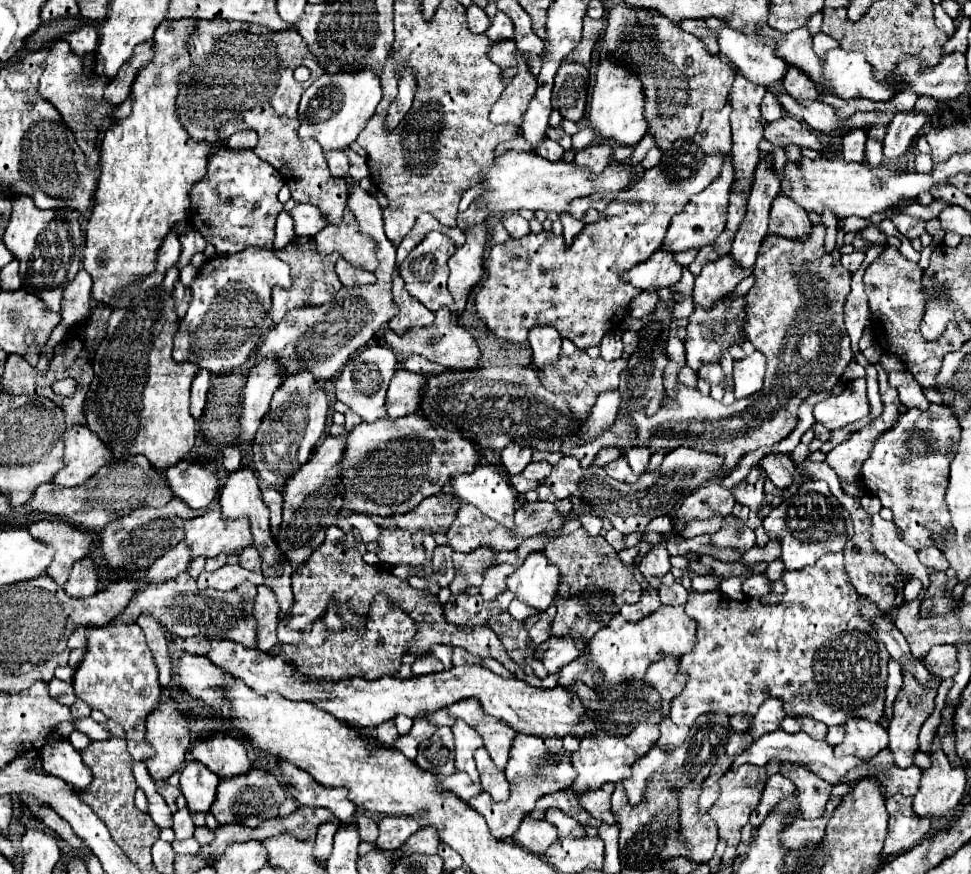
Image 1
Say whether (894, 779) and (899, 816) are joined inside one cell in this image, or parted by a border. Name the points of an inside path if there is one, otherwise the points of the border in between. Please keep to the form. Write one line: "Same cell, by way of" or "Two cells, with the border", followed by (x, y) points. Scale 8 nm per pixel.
Two cells, with the border (885, 797), (901, 793), (902, 795), (910, 796), (913, 798)

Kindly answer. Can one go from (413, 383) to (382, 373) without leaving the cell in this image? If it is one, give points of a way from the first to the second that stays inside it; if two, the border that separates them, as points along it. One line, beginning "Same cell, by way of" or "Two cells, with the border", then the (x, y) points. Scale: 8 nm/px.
Two cells, with the border (387, 418), (385, 402), (388, 387), (390, 381), (392, 380), (392, 377), (394, 376), (394, 373), (396, 373), (396, 371), (401, 366)

